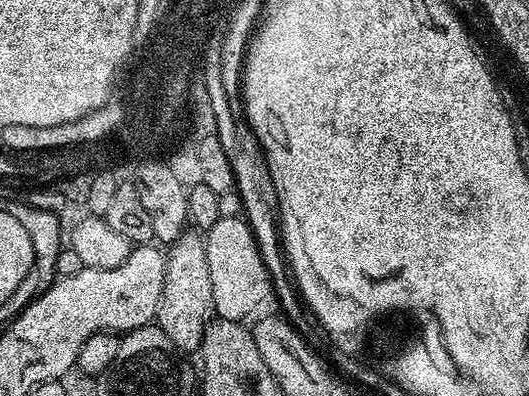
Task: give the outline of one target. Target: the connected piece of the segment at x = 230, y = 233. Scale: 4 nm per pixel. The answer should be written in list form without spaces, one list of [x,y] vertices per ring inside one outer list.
[[[221,216],[216,226],[205,229],[204,239],[212,278],[214,311],[224,319],[245,321],[249,312],[256,311],[272,296],[270,275],[264,266],[264,258],[256,246],[250,225],[242,216]]]

